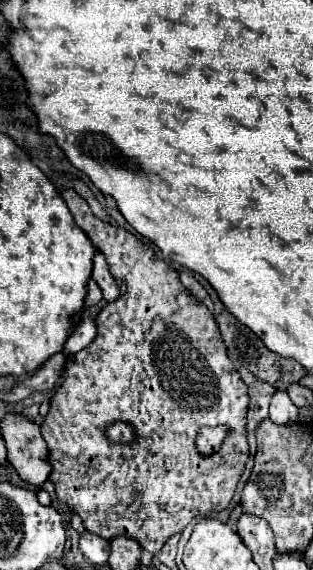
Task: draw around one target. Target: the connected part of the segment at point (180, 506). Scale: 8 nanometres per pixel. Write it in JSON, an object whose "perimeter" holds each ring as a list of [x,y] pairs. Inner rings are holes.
{"perimeter":[[[64,188],[60,194],[62,194],[64,202],[68,204],[70,214],[74,216],[74,222],[86,232],[86,236],[92,240],[96,250],[100,250],[106,256],[106,262],[110,266],[112,276],[126,284],[126,294],[118,302],[112,302],[112,304],[108,304],[108,306],[104,306],[100,310],[100,314],[96,317],[96,338],[84,350],[80,350],[72,358],[70,356],[66,358],[66,366],[64,366],[62,378],[60,378],[60,382],[56,384],[56,388],[52,392],[48,416],[40,424],[42,438],[46,440],[46,446],[50,450],[50,466],[52,466],[50,482],[56,488],[58,500],[66,502],[82,518],[84,528],[88,532],[98,534],[98,536],[102,536],[106,540],[114,538],[114,536],[134,538],[134,540],[138,540],[142,544],[144,550],[148,550],[152,554],[158,554],[162,550],[162,546],[166,544],[168,536],[172,536],[176,532],[182,532],[184,526],[196,514],[208,514],[208,512],[214,512],[214,510],[224,510],[230,504],[230,500],[232,500],[232,496],[236,492],[236,486],[240,482],[240,476],[244,472],[244,464],[248,460],[248,442],[244,442],[246,440],[246,434],[244,434],[244,424],[246,422],[244,420],[246,420],[246,410],[248,410],[248,390],[246,390],[246,384],[242,382],[242,378],[238,376],[236,368],[232,366],[232,362],[230,362],[230,358],[226,354],[226,348],[222,346],[222,338],[218,334],[218,324],[214,322],[214,316],[210,314],[210,310],[198,298],[188,294],[188,290],[178,280],[178,272],[168,262],[160,260],[154,254],[152,248],[144,246],[134,234],[126,232],[122,226],[114,226],[114,224],[108,224],[108,222],[96,218],[92,214],[90,206],[86,204],[86,200],[80,194],[76,194],[76,190]],[[114,420],[126,420],[126,422],[136,426],[138,440],[130,448],[116,448],[116,444],[110,444],[106,440],[106,436],[102,434],[102,424],[110,424]],[[218,424],[228,424],[232,428],[232,434],[228,434],[228,438],[224,438],[224,442],[222,442],[218,452],[214,452],[210,456],[202,456],[196,450],[196,434],[204,426],[218,426]]]}

